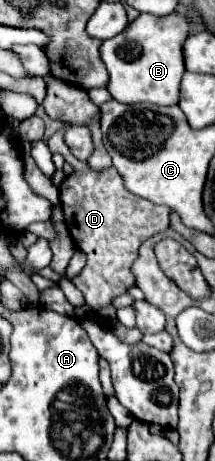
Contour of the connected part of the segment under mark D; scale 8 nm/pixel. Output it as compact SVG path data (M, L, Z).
M64 129L56 131L48 139L48 147L52 153L60 153L66 163L72 165L72 173L58 187L60 207L64 211L68 233L76 249L86 255L86 267L78 277L72 279L72 283L84 293L86 303L98 311L102 307L108 307L112 299L124 295L130 287L136 285L132 263L138 257L138 249L148 237L168 229L170 209L132 195L124 187L122 177L114 167L96 171L88 163L76 159L64 143Z

